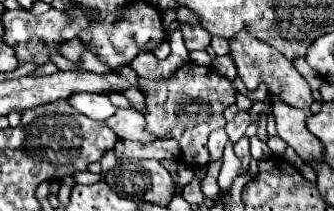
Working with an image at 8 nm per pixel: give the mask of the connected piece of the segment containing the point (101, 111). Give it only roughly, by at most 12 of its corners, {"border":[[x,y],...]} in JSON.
{"border":[[73,94],[69,104],[91,120],[107,120],[117,112],[107,96]]}

